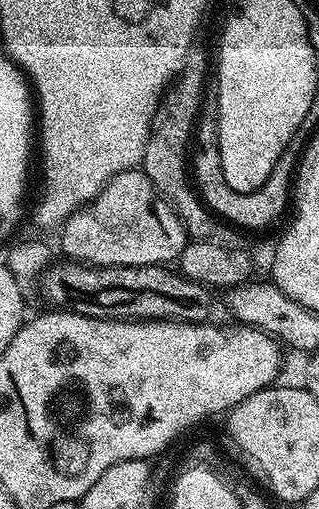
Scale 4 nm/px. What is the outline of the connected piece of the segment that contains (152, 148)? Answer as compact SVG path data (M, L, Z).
M197 44L190 50L185 63L181 65L181 71L161 96L161 103L158 104L155 116L149 125L149 139L145 145L143 169L145 175L153 182L153 187L158 194L179 215L181 223L185 225L186 235L190 239L235 246L238 245L239 239L232 234L234 231L224 221L214 217L198 195L197 198L193 195L193 190L189 187L189 178L185 175L185 153L189 150L189 138L191 142L195 127L198 125L196 124L197 113L201 110L201 97L204 94L205 50L201 44Z

